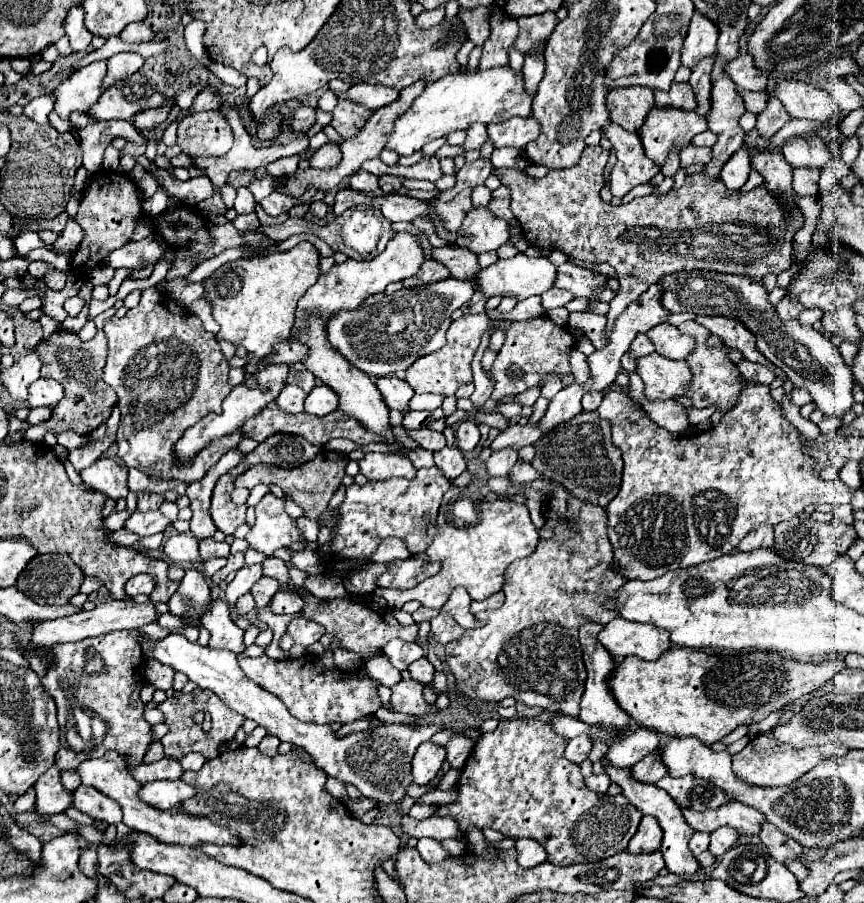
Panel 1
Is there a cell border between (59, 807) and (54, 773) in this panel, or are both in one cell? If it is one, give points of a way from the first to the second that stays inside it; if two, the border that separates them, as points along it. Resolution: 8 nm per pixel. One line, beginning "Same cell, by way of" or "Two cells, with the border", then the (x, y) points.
Same cell, by way of (47, 790)

